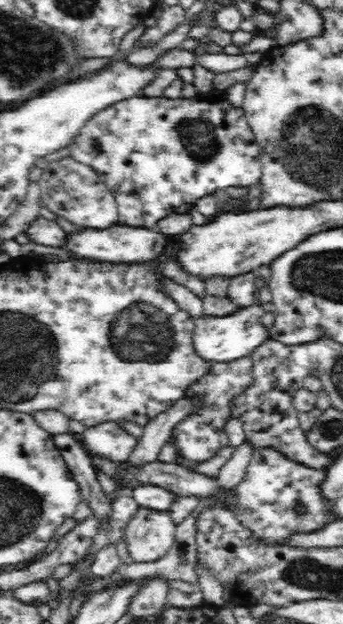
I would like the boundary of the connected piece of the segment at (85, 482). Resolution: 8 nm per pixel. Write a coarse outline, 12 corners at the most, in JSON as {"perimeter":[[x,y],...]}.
{"perimeter":[[71,432],[52,439],[104,527],[111,501],[97,480],[93,455]]}

